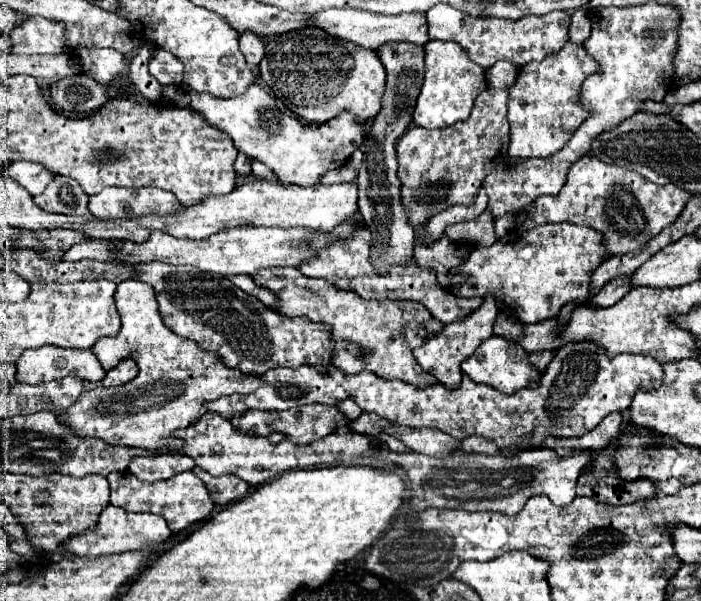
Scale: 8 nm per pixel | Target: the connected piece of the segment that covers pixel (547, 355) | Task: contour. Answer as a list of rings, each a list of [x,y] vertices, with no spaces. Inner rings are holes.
[[[543,350],[543,352],[539,352],[539,354],[537,354],[537,352],[535,352],[535,354],[529,354],[529,360],[533,360],[533,364],[535,364],[537,368],[541,368],[541,372],[543,372],[543,370],[547,368],[547,364],[551,362],[553,356],[555,356],[555,352],[545,352],[545,350]]]

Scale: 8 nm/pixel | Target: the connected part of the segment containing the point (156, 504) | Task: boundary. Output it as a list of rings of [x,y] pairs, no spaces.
[[[125,470],[125,472],[109,474],[107,480],[111,484],[111,504],[113,506],[119,506],[129,512],[161,514],[173,532],[179,532],[187,528],[189,524],[205,520],[213,510],[213,502],[209,498],[205,484],[193,472],[181,472],[169,480],[159,480],[159,482],[141,482],[137,476]]]

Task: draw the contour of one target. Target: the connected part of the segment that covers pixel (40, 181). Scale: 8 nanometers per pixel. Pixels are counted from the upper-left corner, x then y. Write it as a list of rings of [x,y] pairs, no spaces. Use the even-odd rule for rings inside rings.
[[[13,162],[7,166],[7,176],[21,184],[31,196],[41,194],[53,180],[53,174],[37,162]]]

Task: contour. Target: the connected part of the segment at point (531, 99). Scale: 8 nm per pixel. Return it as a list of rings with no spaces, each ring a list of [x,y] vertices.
[[[565,44],[561,52],[547,56],[543,62],[525,64],[515,84],[509,92],[509,112],[507,120],[511,124],[511,144],[509,156],[515,158],[547,158],[559,152],[569,136],[589,118],[589,112],[579,104],[581,84],[587,76],[599,70],[597,60],[593,60],[585,48],[579,44]]]

